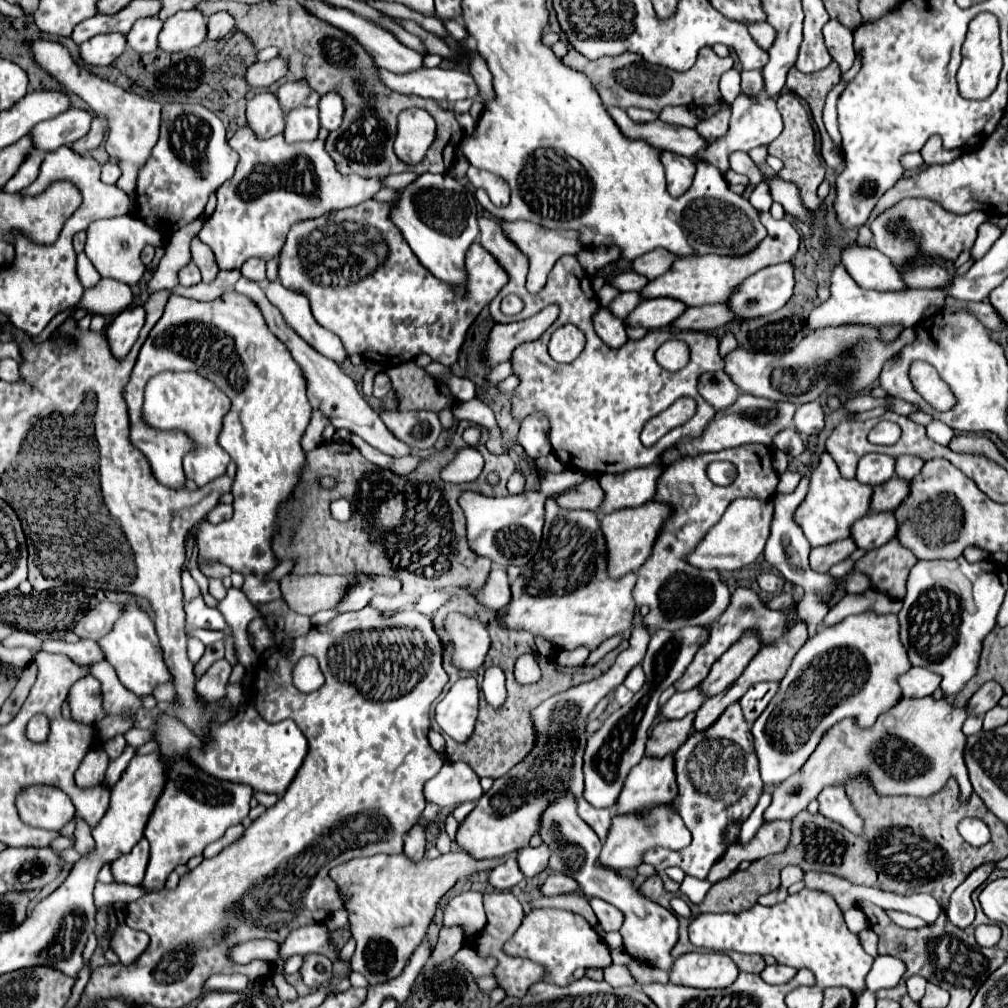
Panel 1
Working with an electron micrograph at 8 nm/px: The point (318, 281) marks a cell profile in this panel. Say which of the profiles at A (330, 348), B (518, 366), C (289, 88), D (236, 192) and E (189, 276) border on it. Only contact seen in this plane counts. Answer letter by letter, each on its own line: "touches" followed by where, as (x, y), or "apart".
A: touches (314, 317)
B: touches (498, 264)
C: apart
D: touches (315, 218)
E: apart

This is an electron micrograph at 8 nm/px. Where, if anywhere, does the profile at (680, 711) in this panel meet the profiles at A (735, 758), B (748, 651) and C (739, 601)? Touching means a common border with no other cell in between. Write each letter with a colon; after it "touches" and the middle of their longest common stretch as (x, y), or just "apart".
A: apart
B: touches (701, 692)
C: touches (687, 690)

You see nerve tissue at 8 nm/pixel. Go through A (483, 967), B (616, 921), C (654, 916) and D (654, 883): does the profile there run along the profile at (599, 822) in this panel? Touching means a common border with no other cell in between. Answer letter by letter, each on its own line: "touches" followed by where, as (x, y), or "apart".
A: apart
B: apart
C: touches (586, 822)
D: apart

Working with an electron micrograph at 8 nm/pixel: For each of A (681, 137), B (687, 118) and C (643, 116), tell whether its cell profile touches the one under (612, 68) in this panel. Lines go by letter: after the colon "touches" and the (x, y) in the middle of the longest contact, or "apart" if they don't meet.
A: touches (616, 106)
B: touches (676, 105)
C: touches (643, 108)

